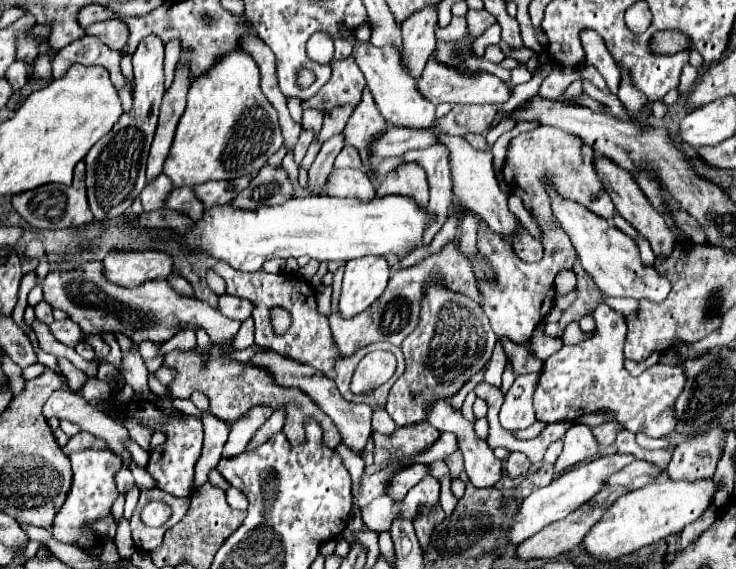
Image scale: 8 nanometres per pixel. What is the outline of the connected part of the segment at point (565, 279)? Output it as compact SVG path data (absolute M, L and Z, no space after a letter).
M563 269L559 271L559 275L555 277L555 287L557 287L557 295L569 293L577 283L577 275L573 269Z

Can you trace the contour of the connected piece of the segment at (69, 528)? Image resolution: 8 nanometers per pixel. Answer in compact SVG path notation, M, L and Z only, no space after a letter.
M85 449L85 451L79 451L77 455L71 455L69 459L73 467L73 485L67 495L67 501L63 503L59 515L55 517L53 537L61 543L69 543L79 549L91 549L99 543L99 533L91 525L105 519L111 513L115 499L119 497L119 491L115 485L119 459L117 455L113 455L111 449Z

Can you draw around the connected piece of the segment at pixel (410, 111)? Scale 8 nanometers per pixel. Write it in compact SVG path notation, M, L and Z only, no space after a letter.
M345 31L343 39L351 41L353 45L353 59L355 63L359 63L359 69L365 75L367 87L381 111L381 115L385 117L385 121L395 123L395 125L405 125L405 127L431 127L435 123L435 105L427 103L427 99L423 99L423 95L419 95L419 91L415 91L415 79L411 79L411 75L407 75L407 71L401 65L401 57L397 53L397 49L393 45L387 47L375 47L373 43L361 43L357 41L353 31Z

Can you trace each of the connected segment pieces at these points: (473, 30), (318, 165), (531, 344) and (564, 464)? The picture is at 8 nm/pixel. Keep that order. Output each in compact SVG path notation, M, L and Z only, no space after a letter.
M469 9L467 11L467 23L469 23L471 37L479 37L481 33L485 33L495 23L495 17L487 9L481 9L481 11Z
M335 135L331 137L327 143L323 143L315 163L309 169L309 177L307 177L307 193L315 193L317 189L323 189L323 185L327 183L327 175L333 169L333 161L339 155L339 151L343 149L343 137Z
M543 323L537 325L537 329L533 331L531 339L527 341L527 349L529 349L535 357L549 357L549 355L553 355L561 345L563 345L561 339L547 337L547 335L543 333Z
M573 423L563 437L563 443L565 443L563 451L561 451L559 459L555 461L557 473L563 473L565 469L569 469L581 461L595 459L599 455L599 445L587 425Z

